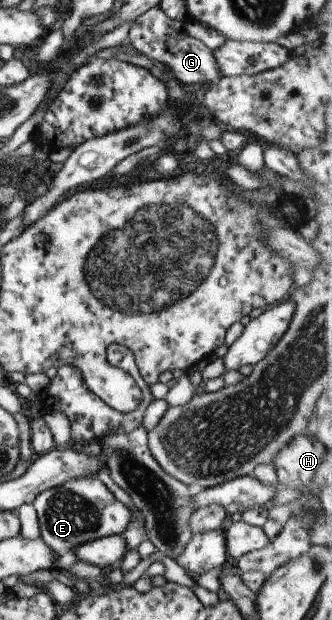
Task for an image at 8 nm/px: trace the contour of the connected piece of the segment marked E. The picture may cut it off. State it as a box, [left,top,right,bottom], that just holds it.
[33,477,133,557]

